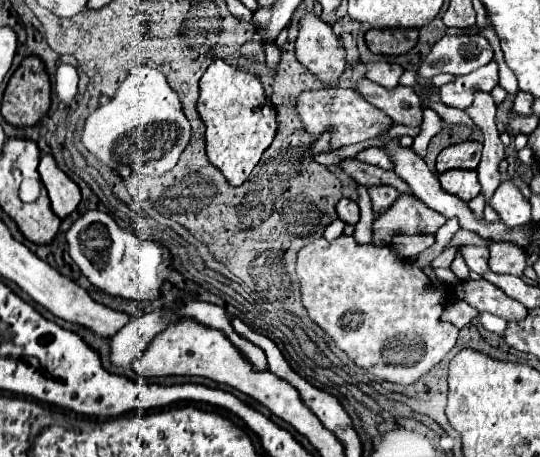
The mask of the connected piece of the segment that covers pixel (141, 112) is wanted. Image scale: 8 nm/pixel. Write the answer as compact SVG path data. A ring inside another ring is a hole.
M135 67L121 83L115 97L111 97L105 105L101 103L85 119L79 141L93 157L111 169L123 163L143 175L163 175L173 169L187 147L189 137L191 125L165 75L151 67Z

